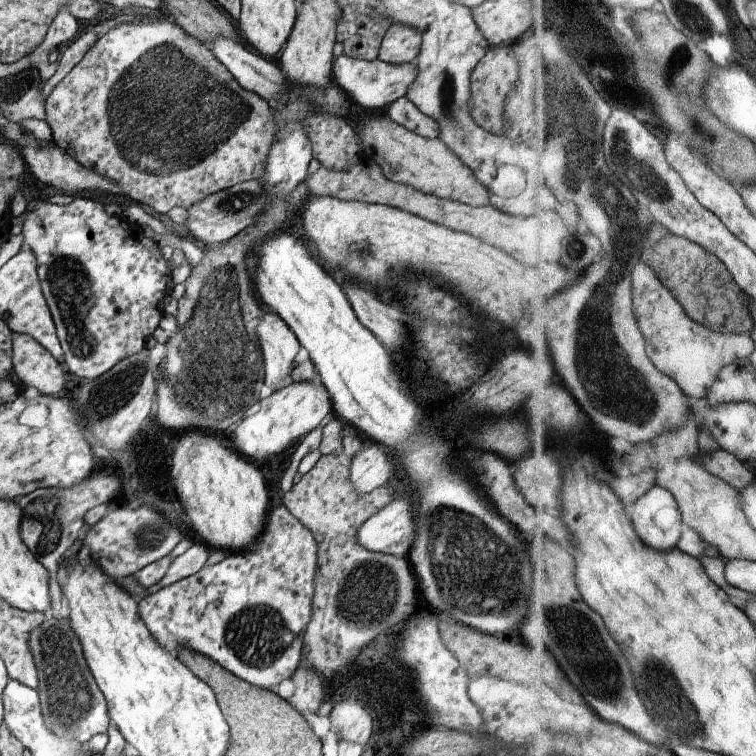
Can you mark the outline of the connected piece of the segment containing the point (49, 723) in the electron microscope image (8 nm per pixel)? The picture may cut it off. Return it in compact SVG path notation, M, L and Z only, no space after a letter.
M48 615L42 624L30 631L28 647L36 672L40 672L41 713L45 725L58 738L74 738L83 745L94 735L106 733L112 722L107 702L90 672L69 618L56 619Z

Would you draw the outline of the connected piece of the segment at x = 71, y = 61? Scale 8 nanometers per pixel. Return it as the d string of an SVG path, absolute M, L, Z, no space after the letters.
M87 31L81 35L69 48L64 52L58 69L45 83L41 93L44 101L51 94L55 86L72 71L72 68L82 60L89 48L97 41L97 35L94 31Z

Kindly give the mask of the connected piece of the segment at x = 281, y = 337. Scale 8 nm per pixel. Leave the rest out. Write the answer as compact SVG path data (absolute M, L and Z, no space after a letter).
M264 313L259 323L255 326L255 333L258 335L258 342L262 351L262 361L265 366L266 388L270 394L282 388L283 382L290 377L295 367L294 357L300 350L300 343L290 327L276 313Z

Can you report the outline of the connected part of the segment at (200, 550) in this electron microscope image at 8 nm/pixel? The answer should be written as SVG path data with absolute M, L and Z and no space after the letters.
M194 544L173 560L170 568L158 583L156 590L163 589L179 580L196 574L206 564L206 560L210 558L212 552L213 550L206 544Z

